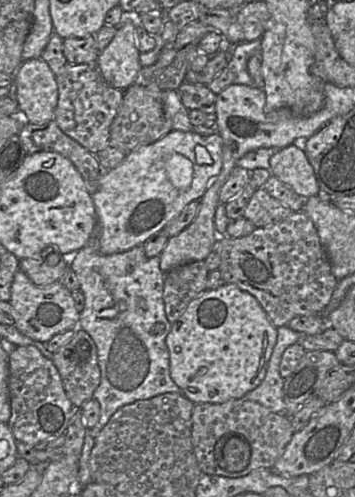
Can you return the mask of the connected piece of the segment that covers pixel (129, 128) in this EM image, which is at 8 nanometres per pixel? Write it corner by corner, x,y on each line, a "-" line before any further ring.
132,84
124,90
117,115
110,126
110,142
124,152
151,144
172,131
172,125
165,118
162,91
156,85
141,86

